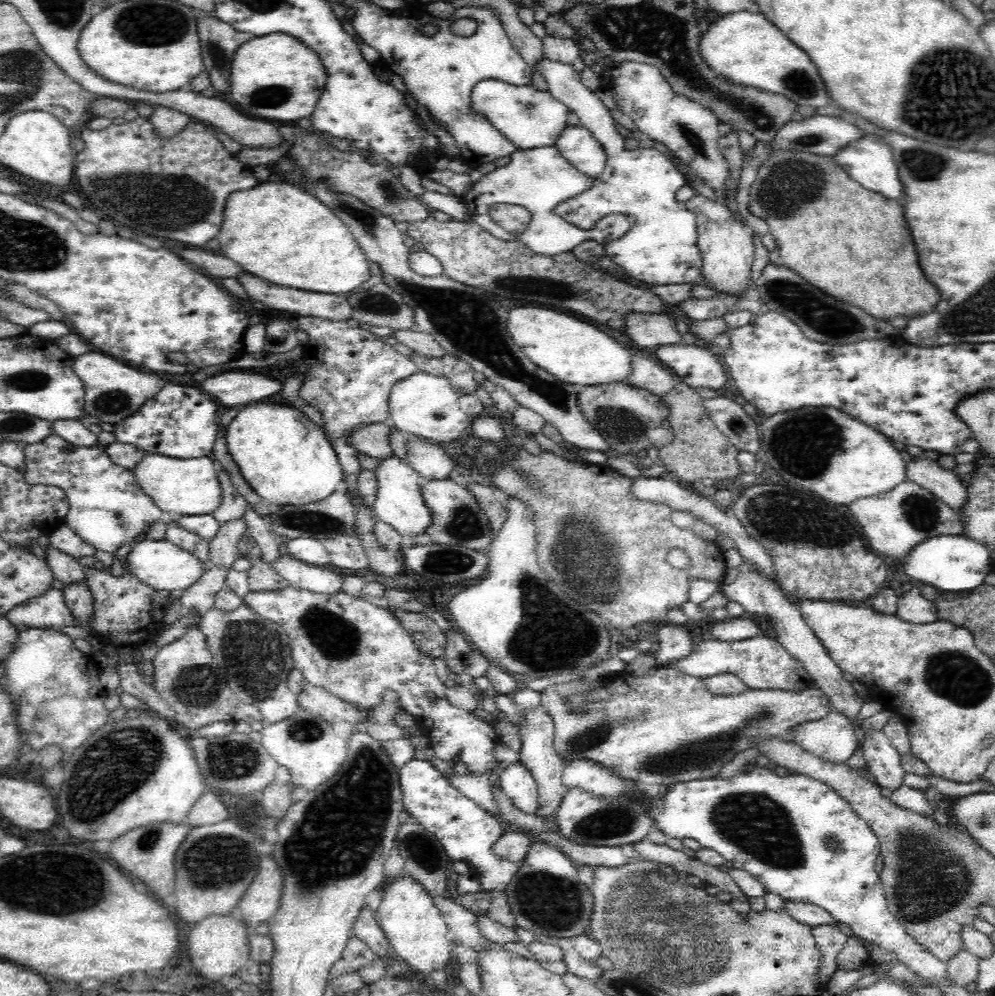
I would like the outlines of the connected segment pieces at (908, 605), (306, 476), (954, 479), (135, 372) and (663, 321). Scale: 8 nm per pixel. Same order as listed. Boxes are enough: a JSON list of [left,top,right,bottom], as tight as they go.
[[896,590,938,623],[225,404,342,506],[906,456,969,512],[72,352,166,424],[625,312,683,352]]

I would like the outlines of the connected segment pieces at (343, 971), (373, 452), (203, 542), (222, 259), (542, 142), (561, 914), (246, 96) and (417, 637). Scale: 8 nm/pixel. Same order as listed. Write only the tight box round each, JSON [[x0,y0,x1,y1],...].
[[330,934,377,978],[349,420,394,460],[165,516,215,570],[178,247,244,278],[470,80,569,150],[506,841,593,938],[228,32,326,122],[390,609,446,659]]

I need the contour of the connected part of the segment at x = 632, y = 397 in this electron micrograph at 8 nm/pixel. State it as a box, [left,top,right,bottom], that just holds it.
[577,382,673,456]

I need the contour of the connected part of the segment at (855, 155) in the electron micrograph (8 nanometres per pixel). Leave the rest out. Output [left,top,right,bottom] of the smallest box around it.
[834,134,906,200]

